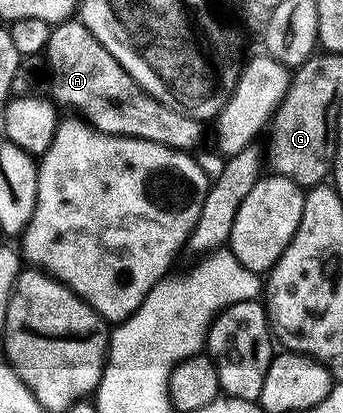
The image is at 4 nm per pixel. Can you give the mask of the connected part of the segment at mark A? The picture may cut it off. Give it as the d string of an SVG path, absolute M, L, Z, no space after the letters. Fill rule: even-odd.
M79 19L59 22L53 28L42 54L43 64L52 72L51 100L61 110L73 109L92 128L115 137L137 137L181 151L195 150L200 141L201 122L174 111L154 99L98 43L98 39ZM64 108L64 109L63 109Z

